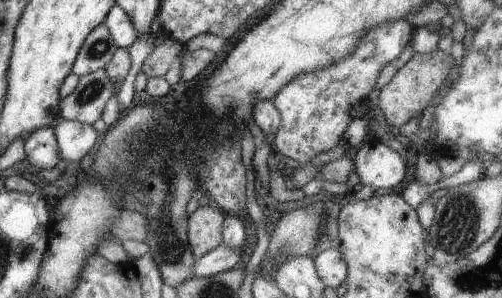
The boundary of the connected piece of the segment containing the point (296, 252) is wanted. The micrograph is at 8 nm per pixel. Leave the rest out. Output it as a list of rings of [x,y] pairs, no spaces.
[[[321,203],[311,207],[298,207],[277,216],[277,223],[268,232],[268,245],[258,265],[258,272],[272,282],[275,266],[287,257],[308,256],[317,241]]]

